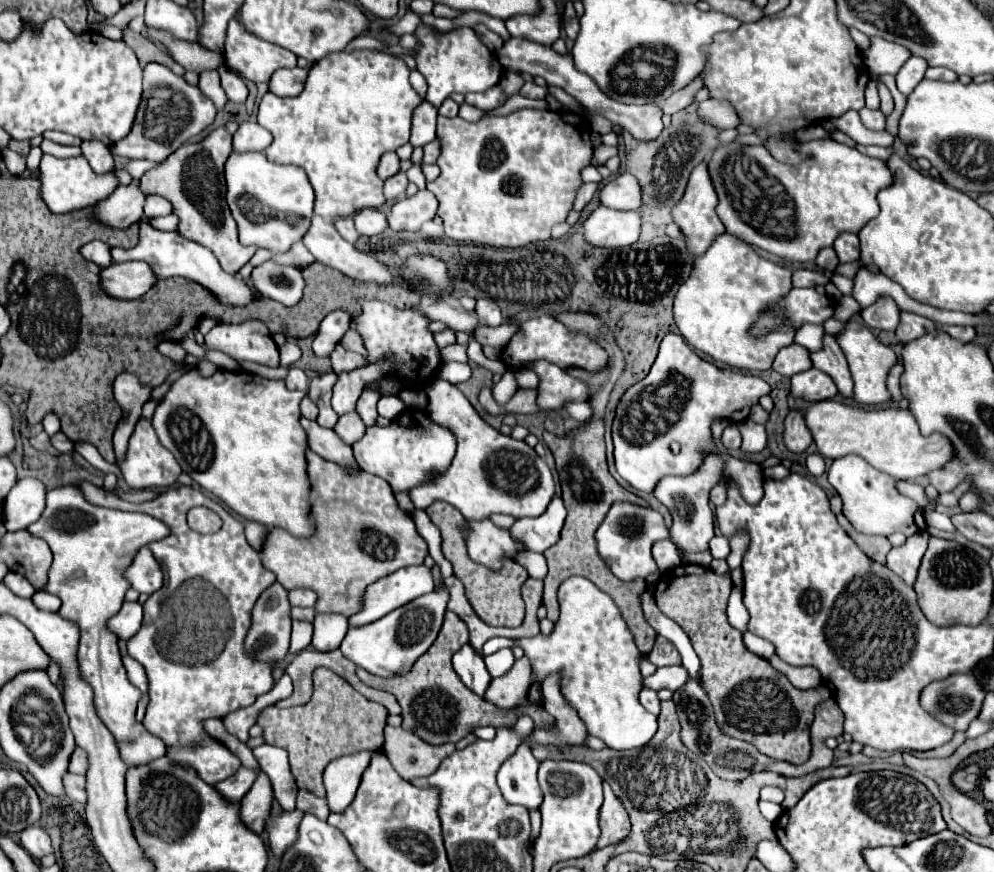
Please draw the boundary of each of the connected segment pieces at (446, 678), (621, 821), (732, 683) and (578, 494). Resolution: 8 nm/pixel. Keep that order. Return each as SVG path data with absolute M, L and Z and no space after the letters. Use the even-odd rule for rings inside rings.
M447 611L443 626L439 630L437 640L433 642L433 646L415 662L415 666L407 672L407 674L399 674L399 676L391 676L391 678L381 678L375 674L369 674L367 670L357 668L357 676L371 688L377 690L385 690L395 694L395 698L399 700L401 708L403 708L403 728L411 730L413 734L417 734L421 740L429 742L429 744L445 744L445 742L459 742L465 734L469 734L471 728L475 726L499 726L499 724L511 724L511 720L515 720L515 710L499 710L493 704L487 704L481 696L475 696L475 692L471 692L467 686L463 686L463 682L459 680L459 676L455 674L455 670L451 668L451 656L463 648L467 644L469 636L467 636L467 626L459 620L459 616L455 616L454 612Z
M603 784L603 792L605 792L605 802L601 806L601 838L597 842L597 848L605 848L611 842L619 842L621 838L625 838L625 834L629 832L629 816L623 808L623 804L617 800L617 796L613 794L613 790L609 788L609 784Z
M685 564L663 572L653 596L659 610L675 620L691 638L701 660L699 684L713 704L715 722L721 732L753 744L761 754L773 760L803 764L811 756L809 728L813 710L821 700L831 696L831 692L825 684L811 690L799 690L769 662L747 652L741 632L735 630L725 616L731 588L731 574L715 574L711 568ZM733 718L737 718L737 726Z
M601 420L589 422L583 428L569 432L565 438L557 438L557 436L545 432L543 440L545 440L545 444L549 446L549 450L555 456L555 464L557 464L557 472L559 472L559 480L561 480L561 488L563 488L565 506L571 506L571 512L567 514L567 520L565 520L565 526L561 530L559 542L545 552L547 564L549 564L549 572L545 576L547 618L551 622L557 622L557 618L559 618L559 604L557 604L557 588L559 588L559 584L565 578L569 578L569 576L585 576L593 584L597 584L599 590L603 590L605 594L609 594L613 598L613 602L621 610L621 616L627 622L627 626L629 626L629 630L631 630L631 634L635 638L635 644L637 644L639 652L641 654L649 654L651 648L653 648L655 632L651 632L651 626L645 622L645 618L641 614L641 608L639 608L641 580L637 580L635 584L621 584L621 580L617 580L611 574L607 564L603 564L601 556L597 554L597 546L595 546L595 530L599 528L599 524L603 522L603 518L607 516L607 512L609 512L609 508L611 508L611 504L615 500L627 500L627 502L643 504L643 506L647 506L647 502L643 498L631 494L623 486L619 486L617 480L609 474L607 458L605 458L603 422Z

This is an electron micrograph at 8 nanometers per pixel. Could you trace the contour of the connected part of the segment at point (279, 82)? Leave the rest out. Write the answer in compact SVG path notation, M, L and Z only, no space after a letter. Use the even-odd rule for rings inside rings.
M299 66L277 70L269 80L269 90L275 92L277 96L297 96L305 86L307 70L309 68L299 68Z

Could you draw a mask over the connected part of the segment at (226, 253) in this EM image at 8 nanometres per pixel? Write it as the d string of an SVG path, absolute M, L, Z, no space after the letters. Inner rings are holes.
M217 128L203 142L183 144L159 166L147 170L139 180L139 188L143 194L157 194L169 200L173 214L179 218L175 232L209 248L225 272L237 274L239 268L245 266L255 254L255 248L239 244L237 226L225 202L223 164L231 152L231 136L225 132L225 128Z

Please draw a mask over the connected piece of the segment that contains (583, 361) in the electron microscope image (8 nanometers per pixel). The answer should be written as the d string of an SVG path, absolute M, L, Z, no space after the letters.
M539 316L539 318L527 320L525 324L521 324L521 332L511 338L511 342L505 346L501 358L509 366L525 366L525 364L539 360L539 358L555 362L561 368L581 366L585 370L599 370L607 364L607 352L597 342L593 342L581 334L569 332L553 316Z

